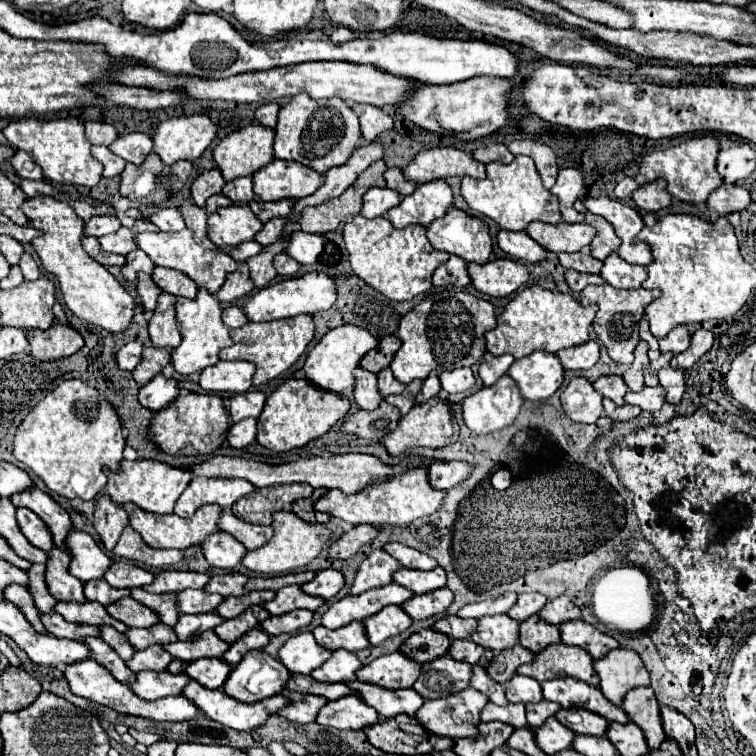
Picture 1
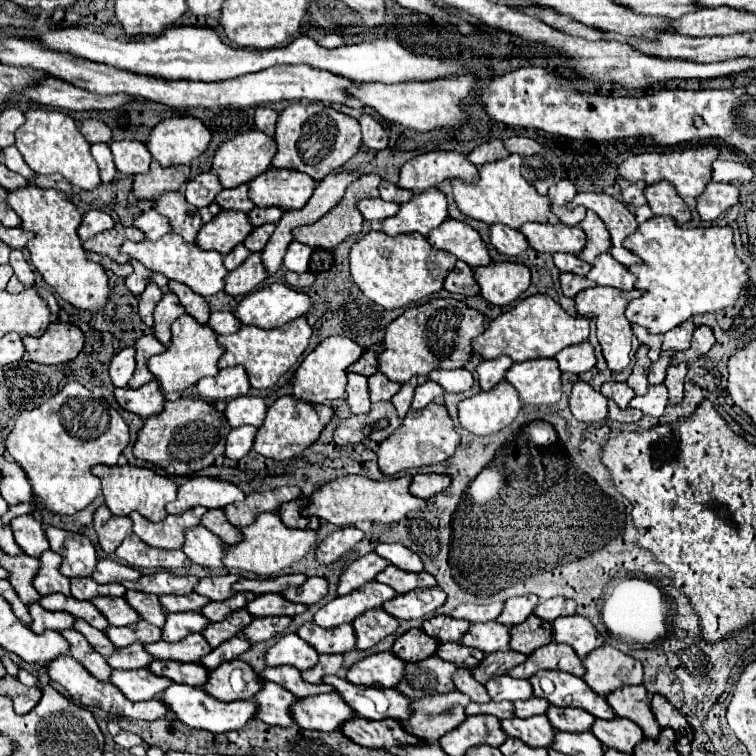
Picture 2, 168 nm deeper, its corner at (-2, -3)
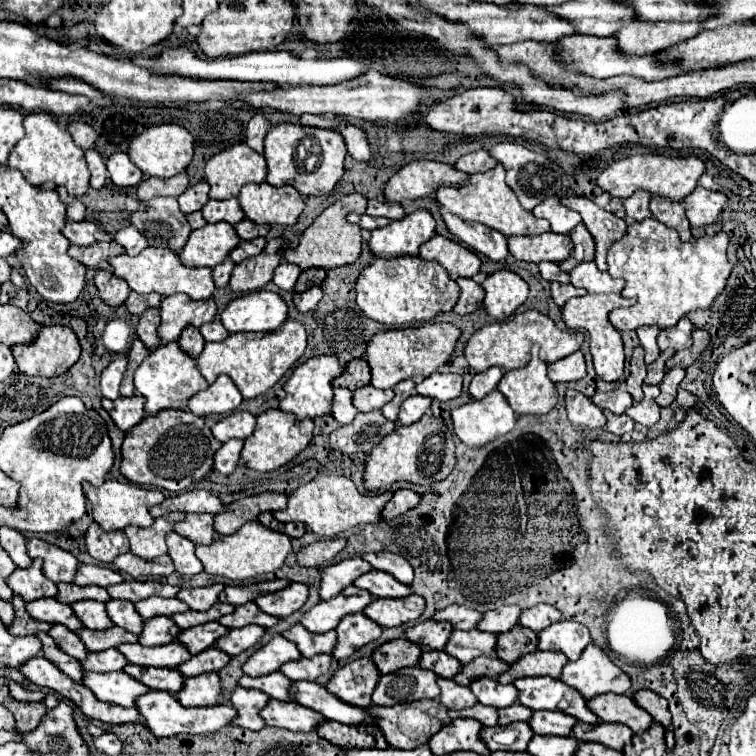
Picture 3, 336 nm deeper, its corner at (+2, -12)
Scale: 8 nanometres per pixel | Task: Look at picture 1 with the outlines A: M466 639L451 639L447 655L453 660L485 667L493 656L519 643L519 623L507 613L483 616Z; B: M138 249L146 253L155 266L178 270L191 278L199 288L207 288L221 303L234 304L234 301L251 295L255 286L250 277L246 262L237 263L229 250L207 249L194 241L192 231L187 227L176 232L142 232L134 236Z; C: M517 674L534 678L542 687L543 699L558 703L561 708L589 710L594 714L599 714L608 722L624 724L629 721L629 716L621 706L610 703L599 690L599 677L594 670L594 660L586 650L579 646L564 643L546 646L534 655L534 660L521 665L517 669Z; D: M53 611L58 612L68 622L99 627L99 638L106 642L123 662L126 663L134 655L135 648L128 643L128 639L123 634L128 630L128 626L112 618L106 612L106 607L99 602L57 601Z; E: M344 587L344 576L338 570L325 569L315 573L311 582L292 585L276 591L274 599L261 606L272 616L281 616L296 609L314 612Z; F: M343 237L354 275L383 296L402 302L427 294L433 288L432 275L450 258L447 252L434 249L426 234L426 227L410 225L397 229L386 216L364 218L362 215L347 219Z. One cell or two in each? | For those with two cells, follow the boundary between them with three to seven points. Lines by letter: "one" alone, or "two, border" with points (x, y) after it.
A: two, border (469, 637), (476, 643), (496, 653)
B: two, border (238, 263), (225, 277), (215, 294)
C: two, border (540, 683), (544, 679), (551, 677), (571, 676), (598, 687)
D: two, border (98, 626), (102, 624), (112, 625), (122, 632)
E: two, border (300, 585), (299, 587), (306, 593), (317, 595), (325, 600)
F: one

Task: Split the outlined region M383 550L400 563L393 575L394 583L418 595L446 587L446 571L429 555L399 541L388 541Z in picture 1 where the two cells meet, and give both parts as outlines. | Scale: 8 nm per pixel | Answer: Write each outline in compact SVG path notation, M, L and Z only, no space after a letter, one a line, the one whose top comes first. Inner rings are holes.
M388 541L384 544L383 550L394 557L400 563L400 567L427 571L438 566L434 558L399 541Z
M441 566L427 571L398 567L398 571L394 572L393 582L420 595L445 588L447 574Z

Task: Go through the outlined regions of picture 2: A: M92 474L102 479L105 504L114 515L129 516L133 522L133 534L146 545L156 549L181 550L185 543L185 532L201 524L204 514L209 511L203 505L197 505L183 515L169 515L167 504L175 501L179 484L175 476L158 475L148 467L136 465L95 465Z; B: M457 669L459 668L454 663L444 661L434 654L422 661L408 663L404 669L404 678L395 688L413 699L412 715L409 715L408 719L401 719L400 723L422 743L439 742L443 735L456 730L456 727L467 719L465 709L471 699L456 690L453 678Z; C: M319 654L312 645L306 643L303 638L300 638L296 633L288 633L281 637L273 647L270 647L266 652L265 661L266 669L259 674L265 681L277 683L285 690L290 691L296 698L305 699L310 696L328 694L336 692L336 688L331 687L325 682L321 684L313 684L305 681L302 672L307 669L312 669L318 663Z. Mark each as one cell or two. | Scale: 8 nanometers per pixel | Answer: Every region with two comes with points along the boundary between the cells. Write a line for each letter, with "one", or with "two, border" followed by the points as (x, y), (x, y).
A: two, border (168, 513), (159, 521), (149, 520), (136, 510), (129, 516)
B: two, border (455, 690), (442, 694), (431, 694), (413, 700)
C: two, border (267, 666), (291, 665), (301, 672)

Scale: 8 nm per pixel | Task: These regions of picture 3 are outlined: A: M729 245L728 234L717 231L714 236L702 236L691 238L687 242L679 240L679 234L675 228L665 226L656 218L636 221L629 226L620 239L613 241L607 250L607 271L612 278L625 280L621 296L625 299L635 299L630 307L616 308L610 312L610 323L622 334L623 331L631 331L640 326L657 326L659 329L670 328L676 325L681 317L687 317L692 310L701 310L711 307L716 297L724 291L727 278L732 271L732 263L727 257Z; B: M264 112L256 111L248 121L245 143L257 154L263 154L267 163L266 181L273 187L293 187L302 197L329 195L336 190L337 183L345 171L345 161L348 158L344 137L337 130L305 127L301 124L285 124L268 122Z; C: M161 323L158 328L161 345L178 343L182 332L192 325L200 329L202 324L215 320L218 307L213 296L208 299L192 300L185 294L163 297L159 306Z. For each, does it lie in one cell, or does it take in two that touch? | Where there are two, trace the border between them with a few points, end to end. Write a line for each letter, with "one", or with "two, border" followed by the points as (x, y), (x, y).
A: one
B: two, border (272, 123), (263, 140), (263, 153)
C: one

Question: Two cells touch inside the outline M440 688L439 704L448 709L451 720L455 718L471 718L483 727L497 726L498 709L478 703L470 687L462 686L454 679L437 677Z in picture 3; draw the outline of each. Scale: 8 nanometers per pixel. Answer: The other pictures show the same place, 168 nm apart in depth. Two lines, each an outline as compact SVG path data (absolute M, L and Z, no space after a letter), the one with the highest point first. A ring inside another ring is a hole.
M437 677L437 684L440 688L439 704L446 709L462 710L478 703L470 687L462 686L454 682L454 679Z
M476 703L472 707L463 708L462 710L448 709L448 716L451 720L455 718L471 718L482 724L483 727L493 727L497 726L498 709Z

